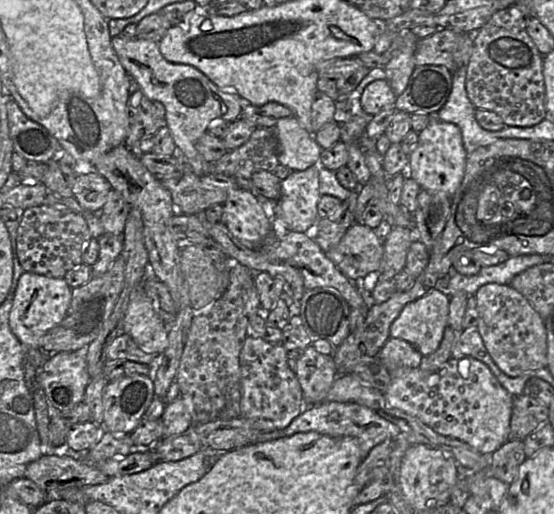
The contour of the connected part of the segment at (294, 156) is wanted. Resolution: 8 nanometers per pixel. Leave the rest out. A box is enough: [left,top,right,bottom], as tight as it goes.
[273,116,323,171]

